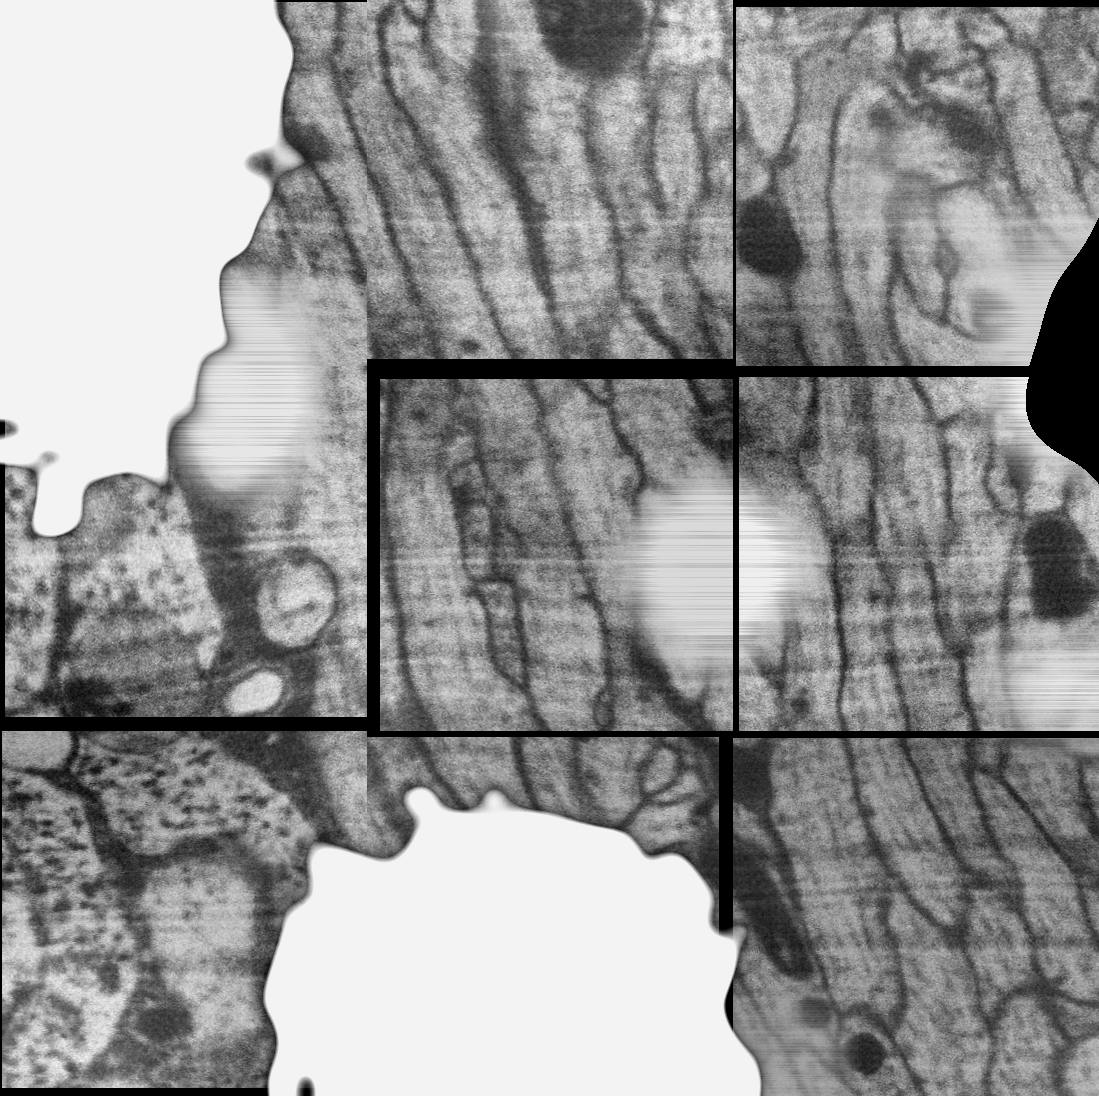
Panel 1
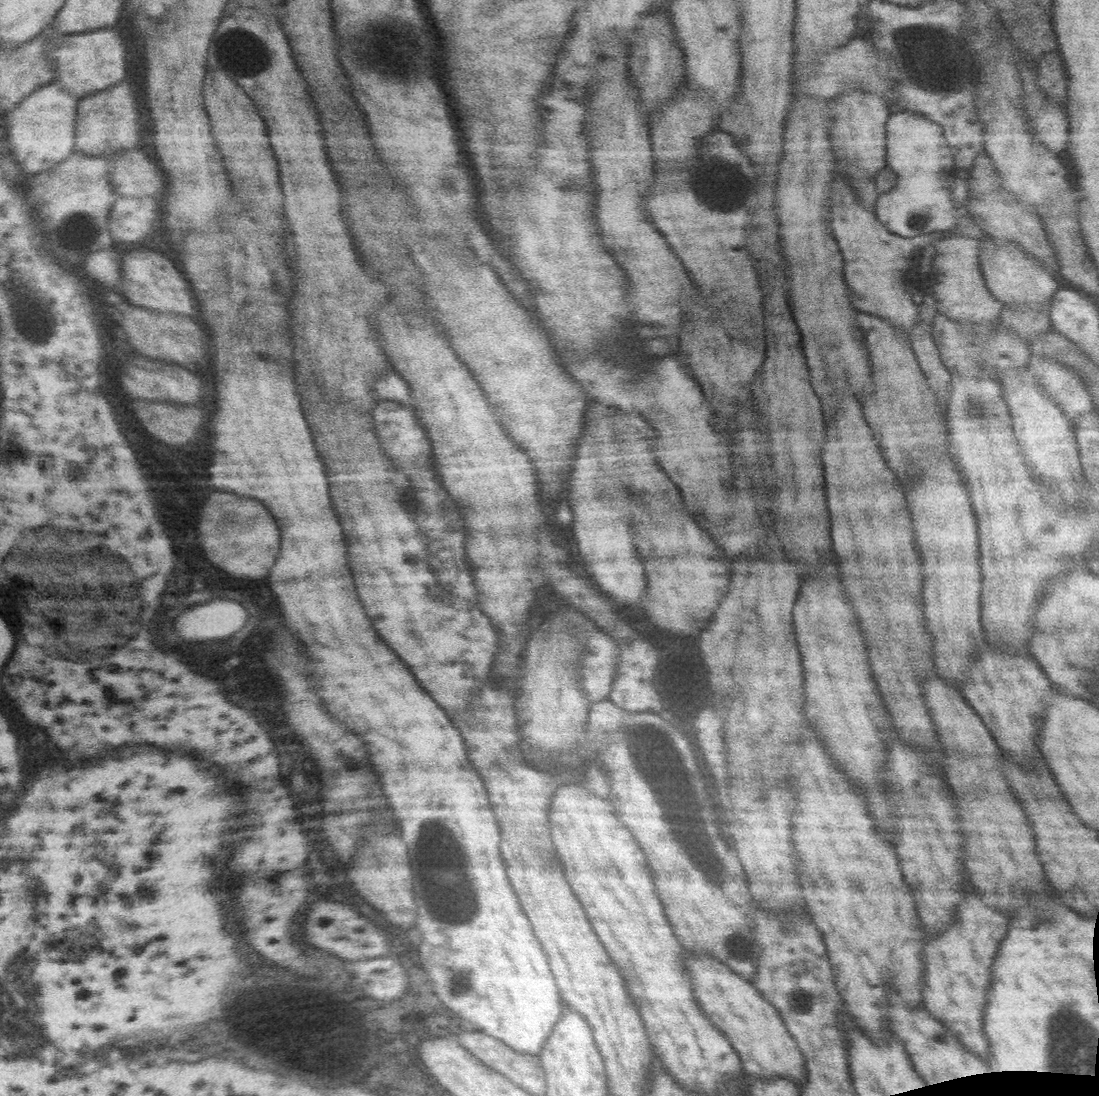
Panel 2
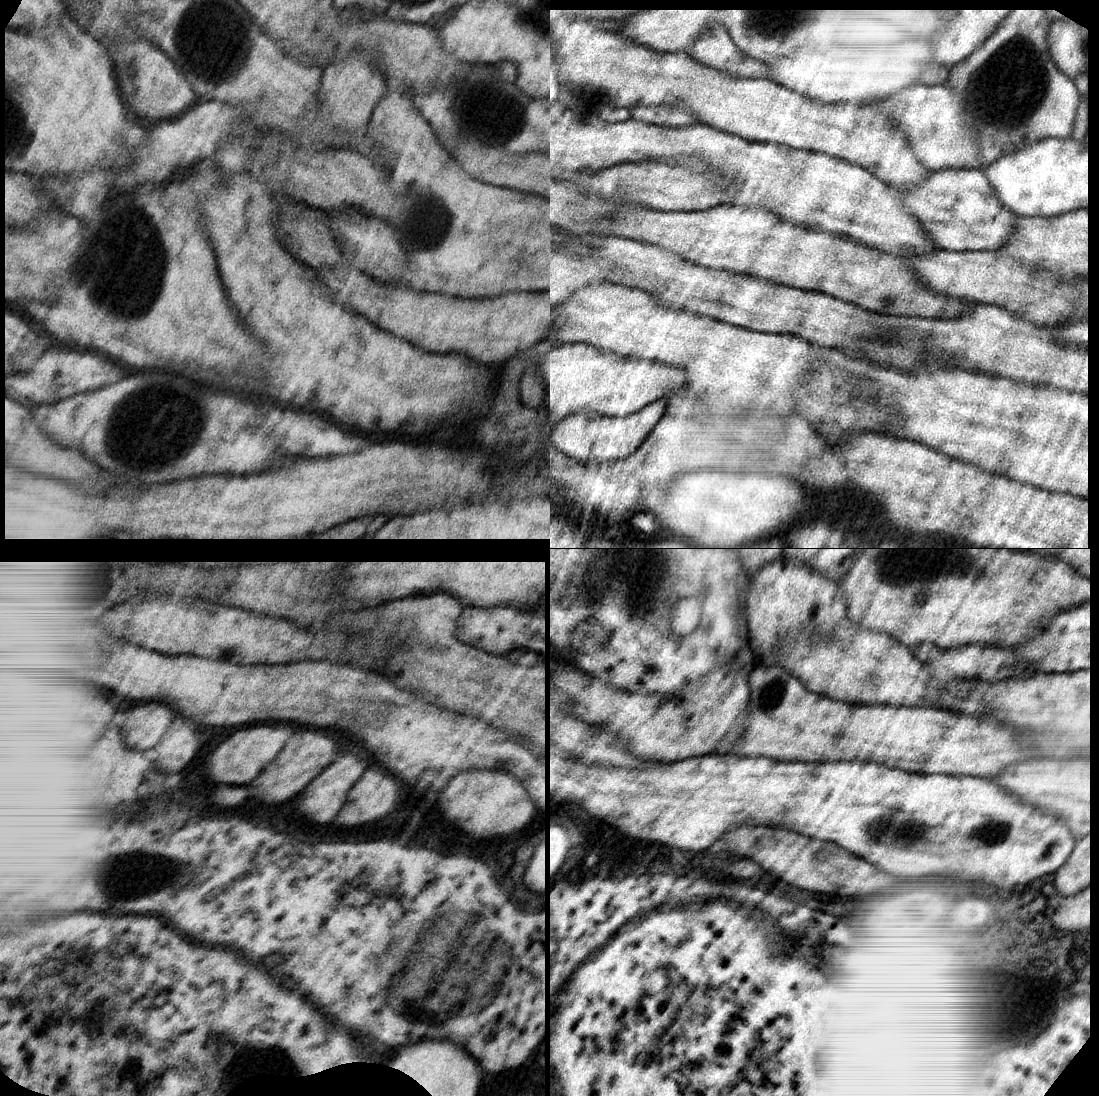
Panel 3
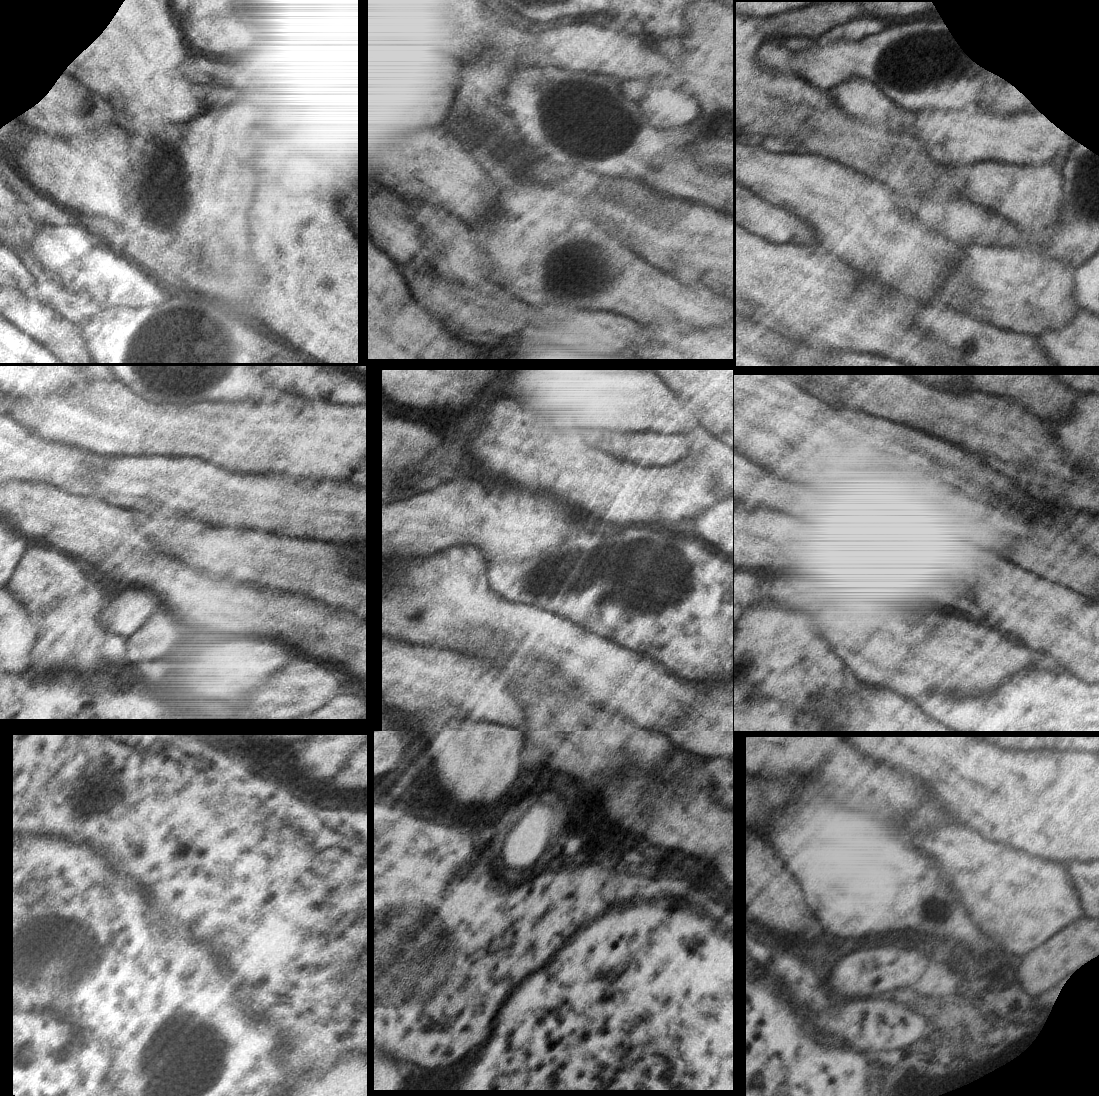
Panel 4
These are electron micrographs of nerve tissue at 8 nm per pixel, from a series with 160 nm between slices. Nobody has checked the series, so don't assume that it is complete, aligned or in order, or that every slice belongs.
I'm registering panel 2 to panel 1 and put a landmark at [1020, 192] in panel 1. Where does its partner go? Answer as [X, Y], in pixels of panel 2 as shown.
[971, 111]

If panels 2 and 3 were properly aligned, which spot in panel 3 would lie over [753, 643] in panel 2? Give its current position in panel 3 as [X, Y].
[855, 409]

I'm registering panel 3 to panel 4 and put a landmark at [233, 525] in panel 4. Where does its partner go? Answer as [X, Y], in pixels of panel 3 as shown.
[232, 614]

